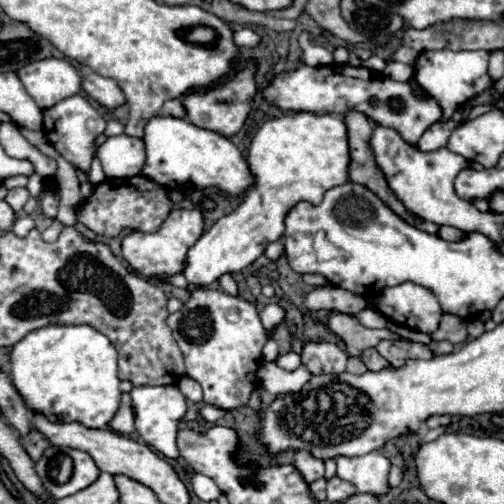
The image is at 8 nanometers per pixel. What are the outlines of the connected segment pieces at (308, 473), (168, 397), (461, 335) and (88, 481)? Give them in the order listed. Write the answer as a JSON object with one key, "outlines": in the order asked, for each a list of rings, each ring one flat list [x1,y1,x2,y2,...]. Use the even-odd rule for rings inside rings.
{"outlines":[[[304,449,296,451,294,453,294,465,308,483,324,477,324,461,316,459,310,451,304,451]],[[162,385,162,387,134,387,130,391,132,395,132,409,136,417,136,431,146,441,146,445,154,447,158,453,162,453,166,459,178,459,178,447,176,447,176,431,178,421,186,413,186,397,180,393,178,385]],[[446,313,440,321,440,327,438,331,432,333,432,339,434,341,450,341,454,345,458,343,464,343,468,339,468,333,466,333,466,321,460,319,458,315,450,315]],[[52,445,36,463,36,473,54,499,64,499,92,485,100,475,100,469,88,453]]]}

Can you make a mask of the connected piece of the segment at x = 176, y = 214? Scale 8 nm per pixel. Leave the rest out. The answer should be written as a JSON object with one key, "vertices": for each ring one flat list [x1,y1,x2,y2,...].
{"vertices":[[172,209,156,235,142,231,132,231,130,235,126,235,122,239,122,257,136,273,140,273,146,279,156,275,182,273,184,255,188,247,192,247,192,243,202,235,202,227,204,227,204,213,200,209]]}

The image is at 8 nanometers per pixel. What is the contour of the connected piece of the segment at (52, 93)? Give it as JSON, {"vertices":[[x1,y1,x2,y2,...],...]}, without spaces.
{"vertices":[[66,59,28,63,18,71,18,77,40,109,48,109,82,89,82,73]]}

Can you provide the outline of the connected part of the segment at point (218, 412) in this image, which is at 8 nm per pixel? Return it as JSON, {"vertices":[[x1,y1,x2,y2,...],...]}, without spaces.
{"vertices":[[204,405,204,409,200,411,201,417,209,423,215,423,219,419,222,419,226,411,220,409,220,407,214,407,214,405]]}

